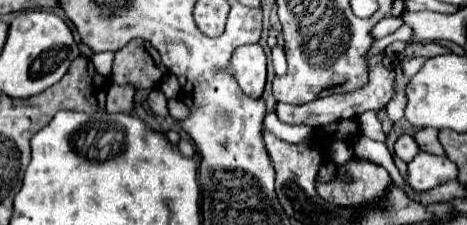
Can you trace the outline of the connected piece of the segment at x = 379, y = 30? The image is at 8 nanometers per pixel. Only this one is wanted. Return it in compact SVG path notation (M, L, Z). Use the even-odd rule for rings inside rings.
M387 16L379 24L375 24L375 28L371 30L371 38L379 40L379 38L383 38L387 34L393 34L401 24L403 24L403 20L399 16Z

